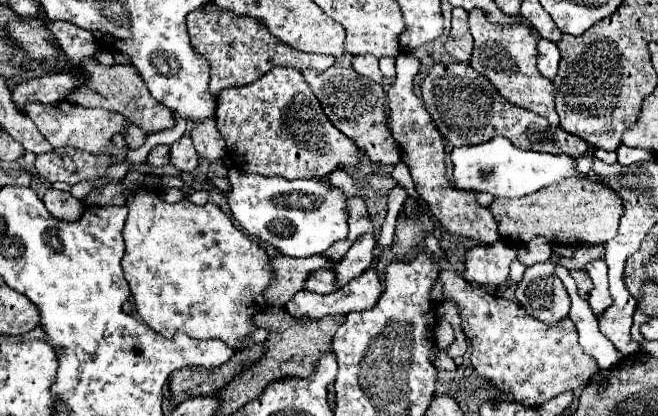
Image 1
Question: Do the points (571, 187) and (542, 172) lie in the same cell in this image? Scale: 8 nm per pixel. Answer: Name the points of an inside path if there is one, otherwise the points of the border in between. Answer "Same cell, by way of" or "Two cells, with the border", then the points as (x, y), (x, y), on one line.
Two cells, with the border (495, 198), (512, 199), (529, 196), (540, 190), (540, 188), (545, 188), (557, 183), (557, 181), (565, 180), (565, 177), (591, 179)

